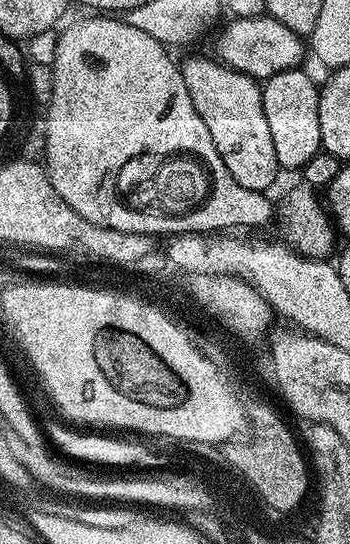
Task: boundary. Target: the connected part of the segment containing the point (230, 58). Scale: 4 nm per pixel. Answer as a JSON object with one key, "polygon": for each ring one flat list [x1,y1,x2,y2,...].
{"polygon":[[271,16,258,18,232,18,229,26,216,38,215,57,243,74,257,80,267,80,278,72,295,70,306,58,306,42,301,35,294,33,286,24]]}

